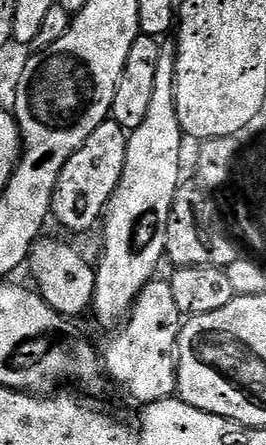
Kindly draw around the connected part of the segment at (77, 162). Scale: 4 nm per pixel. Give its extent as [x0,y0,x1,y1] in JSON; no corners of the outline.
[51,120,128,230]

